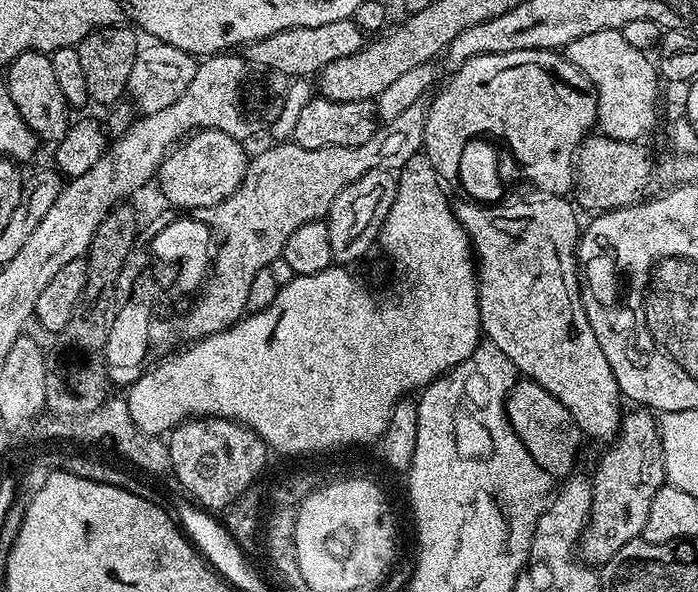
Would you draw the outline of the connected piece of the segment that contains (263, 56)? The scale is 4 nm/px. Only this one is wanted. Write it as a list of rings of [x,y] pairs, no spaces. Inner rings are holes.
[[[350,18],[338,22],[322,22],[322,26],[298,26],[287,28],[278,34],[270,34],[243,49],[243,59],[249,65],[260,68],[273,68],[276,74],[284,78],[312,78],[328,66],[354,54],[366,43],[365,33],[360,31]],[[281,72],[281,73],[280,73]]]

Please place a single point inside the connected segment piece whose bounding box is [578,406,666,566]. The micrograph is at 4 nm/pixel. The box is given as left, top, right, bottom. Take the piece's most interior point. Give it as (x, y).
(632, 471)

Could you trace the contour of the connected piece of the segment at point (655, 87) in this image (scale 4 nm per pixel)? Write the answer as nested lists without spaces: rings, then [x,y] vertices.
[[[603,28],[594,30],[594,34],[582,34],[582,38],[568,44],[566,55],[568,60],[574,62],[574,66],[582,70],[582,74],[586,74],[586,78],[590,78],[590,82],[596,87],[598,102],[596,122],[599,131],[615,140],[643,141],[645,139],[643,136],[656,124],[656,107],[660,104],[662,80],[653,57],[651,60],[648,52],[630,46],[630,42],[622,38],[619,28]]]

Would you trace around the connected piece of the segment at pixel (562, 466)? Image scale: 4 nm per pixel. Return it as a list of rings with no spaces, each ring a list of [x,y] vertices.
[[[527,378],[517,379],[516,384],[508,391],[508,420],[512,429],[518,434],[522,446],[530,450],[530,458],[546,474],[553,478],[567,478],[577,471],[576,459],[580,456],[580,440],[582,433],[580,428],[570,418],[570,410],[550,394],[550,390],[542,390],[538,382]]]

